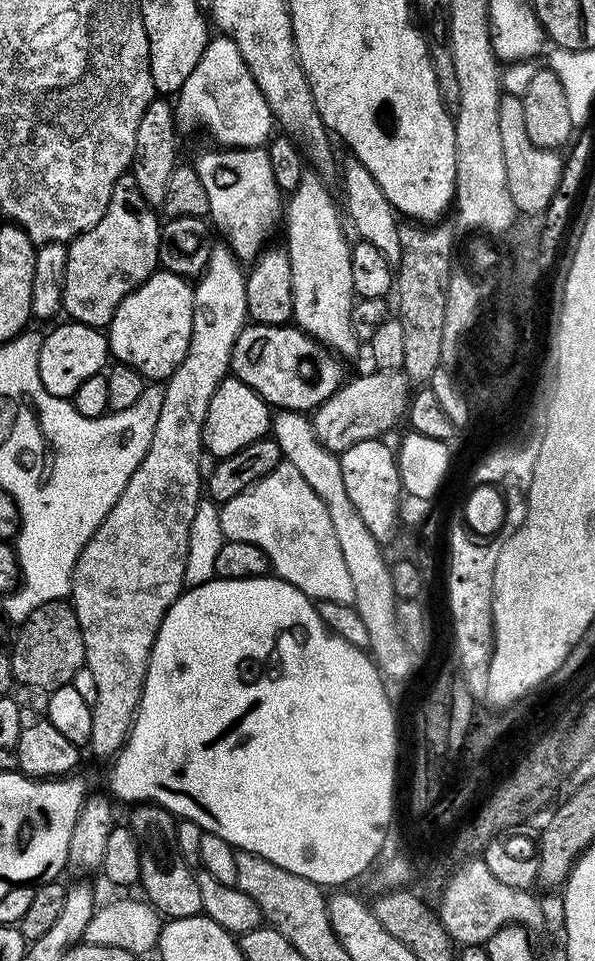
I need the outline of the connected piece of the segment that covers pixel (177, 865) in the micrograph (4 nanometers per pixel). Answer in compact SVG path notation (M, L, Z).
M151 802L137 803L131 812L130 827L136 843L140 846L139 883L144 884L143 895L148 903L160 913L161 917L168 920L201 915L204 910L202 894L198 890L193 869L184 860L178 846L177 817Z

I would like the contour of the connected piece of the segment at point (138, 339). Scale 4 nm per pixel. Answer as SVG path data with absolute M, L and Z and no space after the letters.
M167 270L153 272L145 284L135 288L118 306L106 329L109 353L117 361L127 361L149 381L163 381L182 362L190 346L193 291L193 285L183 276Z

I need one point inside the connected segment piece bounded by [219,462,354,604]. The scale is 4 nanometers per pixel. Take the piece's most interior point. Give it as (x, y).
(281, 514)

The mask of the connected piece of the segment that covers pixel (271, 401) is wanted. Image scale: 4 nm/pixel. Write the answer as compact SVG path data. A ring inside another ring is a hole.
M294 324L245 325L231 352L231 373L259 394L269 407L307 413L315 411L345 383L344 366L329 347Z

